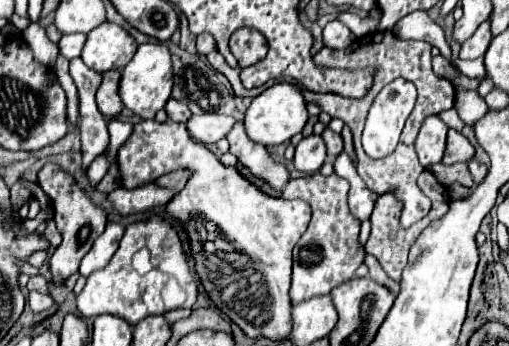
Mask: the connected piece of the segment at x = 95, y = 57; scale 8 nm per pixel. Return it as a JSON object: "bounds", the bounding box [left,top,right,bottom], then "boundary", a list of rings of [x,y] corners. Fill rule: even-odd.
{"bounds":[82,21,138,73],"boundary":[[[106,21],[88,33],[86,45],[82,49],[82,61],[98,73],[110,69],[122,71],[134,57],[136,49],[138,43],[128,31],[116,23]]]}

